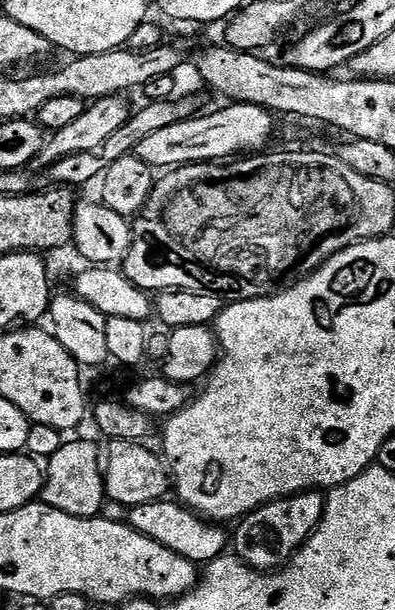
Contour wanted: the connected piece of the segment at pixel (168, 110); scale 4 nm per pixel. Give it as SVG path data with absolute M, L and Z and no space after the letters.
M186 94L169 102L152 100L144 105L136 116L134 113L128 118L125 126L121 126L121 130L117 130L113 138L106 140L95 152L82 152L77 156L68 156L66 160L60 160L54 166L48 167L51 168L47 172L48 178L52 180L50 183L55 186L76 186L75 184L87 184L90 180L98 181L109 166L113 166L121 158L132 155L140 142L144 138L149 138L149 134L154 134L156 130L165 130L165 126L173 126L182 120L190 120L201 112L198 98Z

